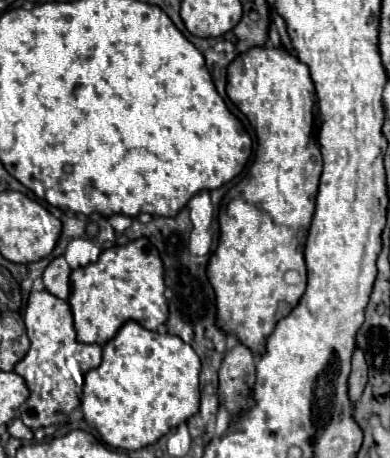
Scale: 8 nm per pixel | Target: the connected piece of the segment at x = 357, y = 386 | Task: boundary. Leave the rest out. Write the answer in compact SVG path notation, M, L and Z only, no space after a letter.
M357 347L353 353L353 369L349 377L349 397L353 403L361 397L365 385L367 385L367 363L363 351Z

